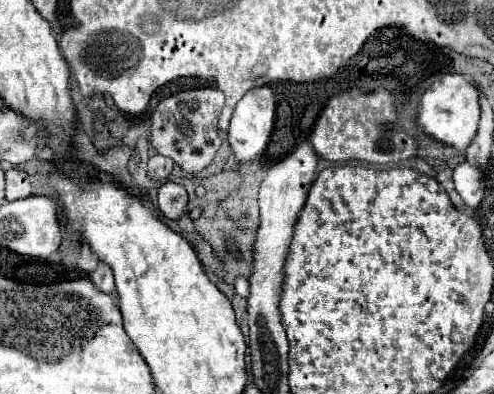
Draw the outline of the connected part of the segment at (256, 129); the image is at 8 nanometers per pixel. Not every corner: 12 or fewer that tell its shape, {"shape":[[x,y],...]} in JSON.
{"shape":[[268,86],[236,104],[228,140],[240,162],[266,150],[276,100]]}

